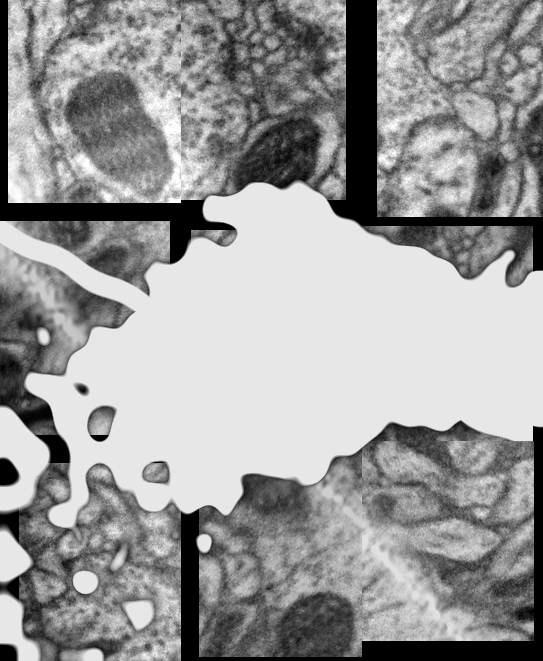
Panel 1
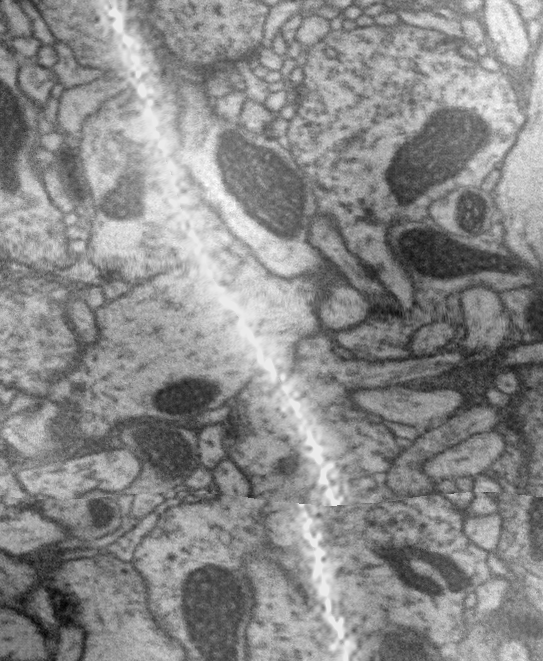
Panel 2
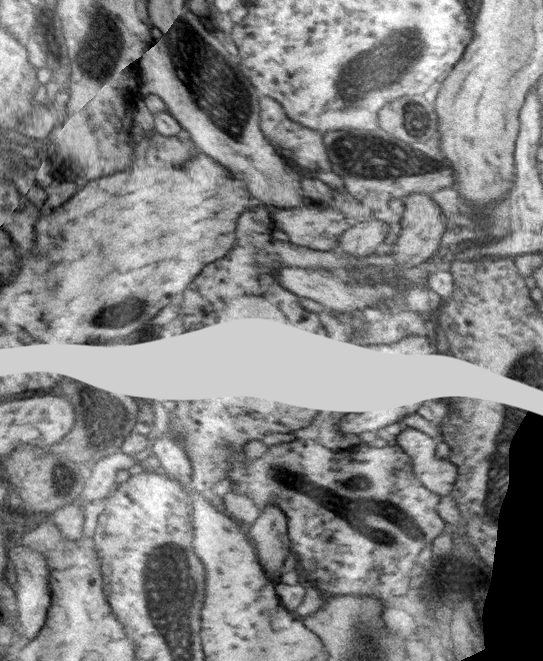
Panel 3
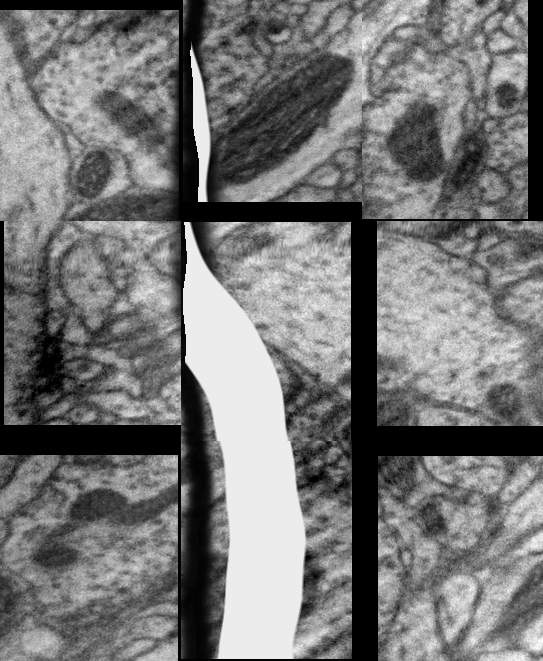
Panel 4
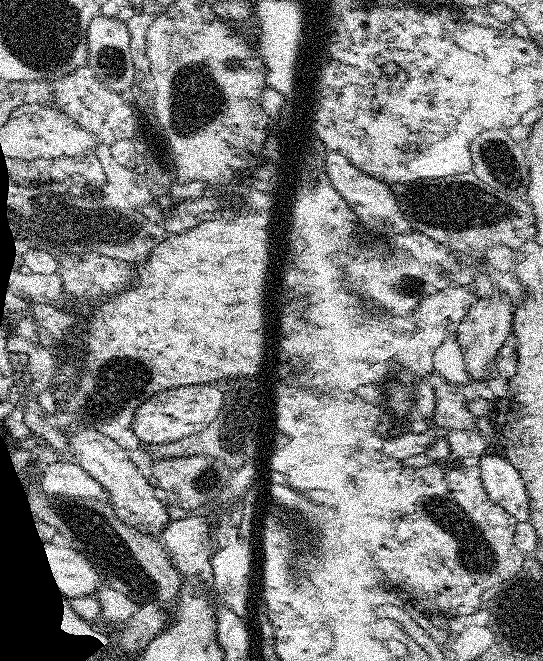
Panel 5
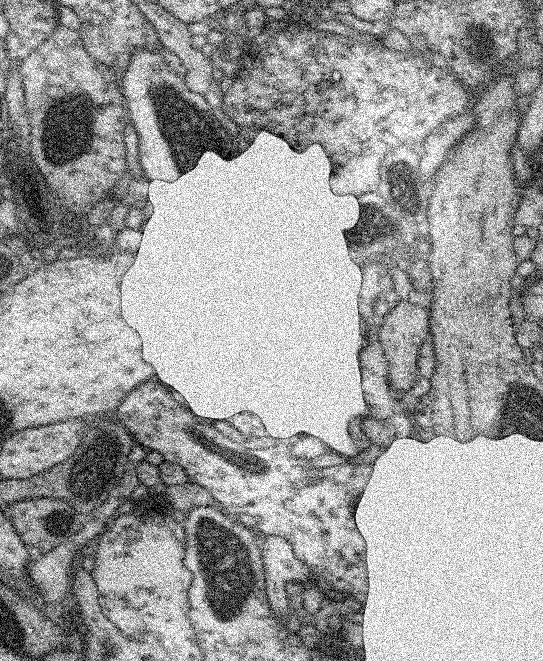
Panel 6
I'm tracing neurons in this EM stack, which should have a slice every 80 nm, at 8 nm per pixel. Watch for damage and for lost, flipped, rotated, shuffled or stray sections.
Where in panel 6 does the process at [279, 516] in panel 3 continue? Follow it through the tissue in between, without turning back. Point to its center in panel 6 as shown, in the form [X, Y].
[279, 566]

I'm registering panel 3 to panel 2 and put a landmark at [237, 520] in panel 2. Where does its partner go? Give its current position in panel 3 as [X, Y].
[201, 493]

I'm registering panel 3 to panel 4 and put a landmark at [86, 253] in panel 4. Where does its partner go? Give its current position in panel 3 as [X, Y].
[419, 213]

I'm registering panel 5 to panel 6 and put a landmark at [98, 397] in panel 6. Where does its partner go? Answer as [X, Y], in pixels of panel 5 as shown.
[243, 359]

